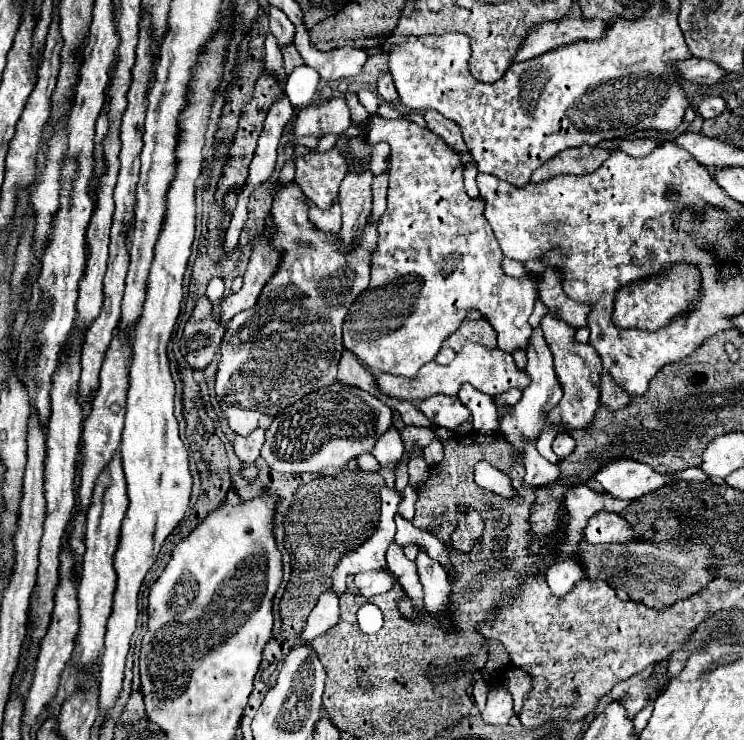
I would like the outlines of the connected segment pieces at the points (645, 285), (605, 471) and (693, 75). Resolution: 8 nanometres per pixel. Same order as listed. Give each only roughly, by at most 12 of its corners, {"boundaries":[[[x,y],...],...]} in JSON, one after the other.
{"boundaries":[[[675,264],[617,292],[619,328],[663,328],[697,302],[701,276]],[[635,460],[609,462],[595,480],[629,502],[673,478]],[[701,58],[677,62],[685,80],[715,84],[727,74],[719,64]]]}

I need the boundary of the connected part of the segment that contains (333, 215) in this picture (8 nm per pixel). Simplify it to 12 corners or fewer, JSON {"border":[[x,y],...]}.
{"border":[[307,200],[309,220],[315,228],[337,232],[341,228],[339,200],[329,210]]}

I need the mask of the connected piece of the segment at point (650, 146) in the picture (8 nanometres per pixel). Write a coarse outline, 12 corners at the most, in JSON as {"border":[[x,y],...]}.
{"border":[[625,140],[619,150],[645,156],[655,150],[653,140]]}

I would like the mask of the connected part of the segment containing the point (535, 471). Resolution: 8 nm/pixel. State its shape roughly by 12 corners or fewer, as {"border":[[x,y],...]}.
{"border":[[529,444],[525,452],[527,486],[559,482],[557,464]]}

